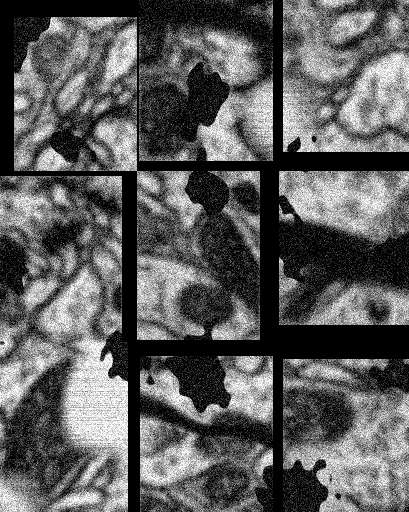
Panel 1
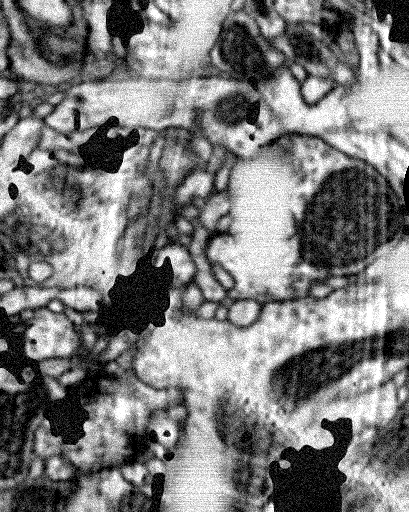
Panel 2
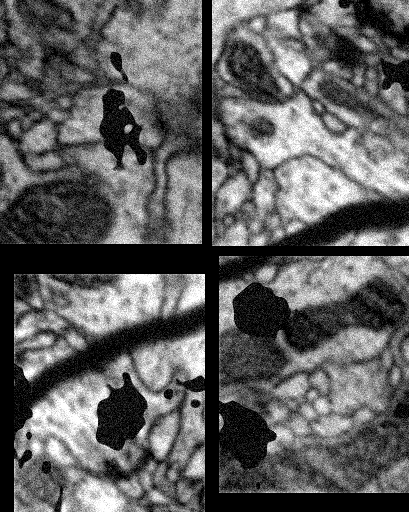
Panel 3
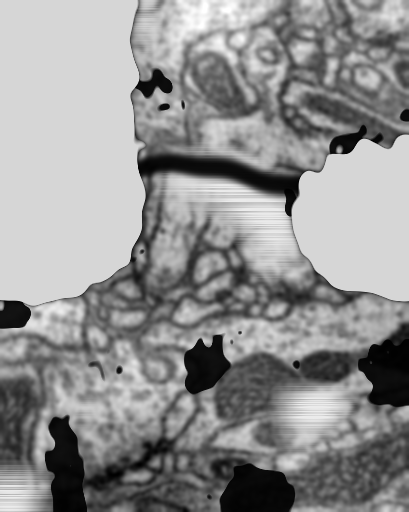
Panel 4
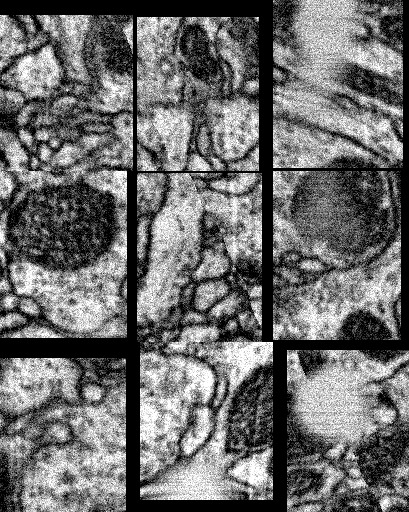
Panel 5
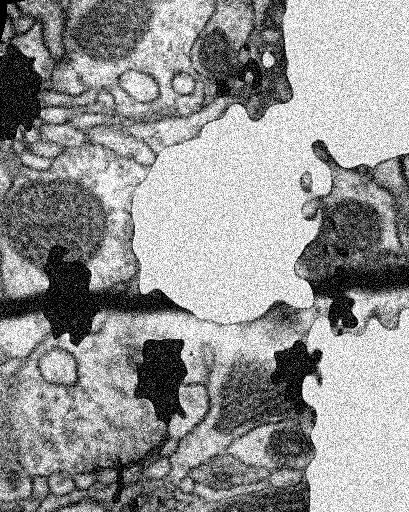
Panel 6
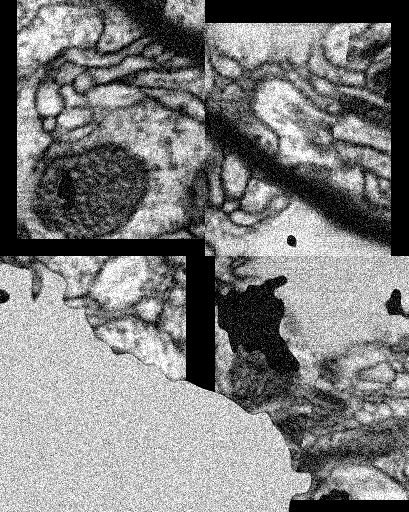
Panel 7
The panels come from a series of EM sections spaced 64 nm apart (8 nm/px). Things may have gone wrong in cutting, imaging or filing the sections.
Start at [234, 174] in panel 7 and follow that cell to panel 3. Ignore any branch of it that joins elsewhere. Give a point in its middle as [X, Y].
[237, 190]

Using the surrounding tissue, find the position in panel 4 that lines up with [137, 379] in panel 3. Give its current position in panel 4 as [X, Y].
[141, 373]

